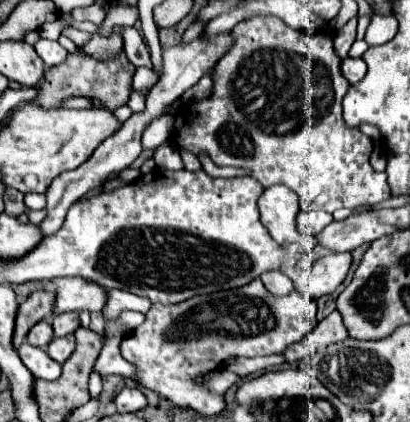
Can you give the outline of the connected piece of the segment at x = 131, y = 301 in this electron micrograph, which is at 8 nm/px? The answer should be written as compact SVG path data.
M117 289L117 291L109 291L109 299L107 299L107 305L103 309L103 315L105 315L105 319L115 319L125 309L147 313L149 307L151 307L149 299L141 299L139 295Z

